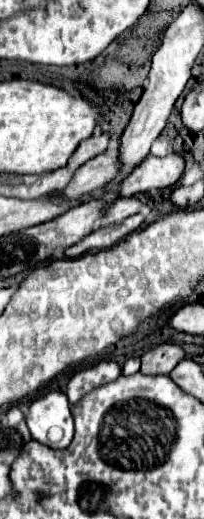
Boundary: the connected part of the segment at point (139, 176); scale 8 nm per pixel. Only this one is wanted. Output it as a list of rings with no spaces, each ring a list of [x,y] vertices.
[[[167,154],[163,158],[147,156],[133,172],[131,176],[121,184],[123,196],[135,196],[137,192],[149,192],[155,188],[167,188],[173,186],[181,172],[183,172],[183,158],[179,154]]]

